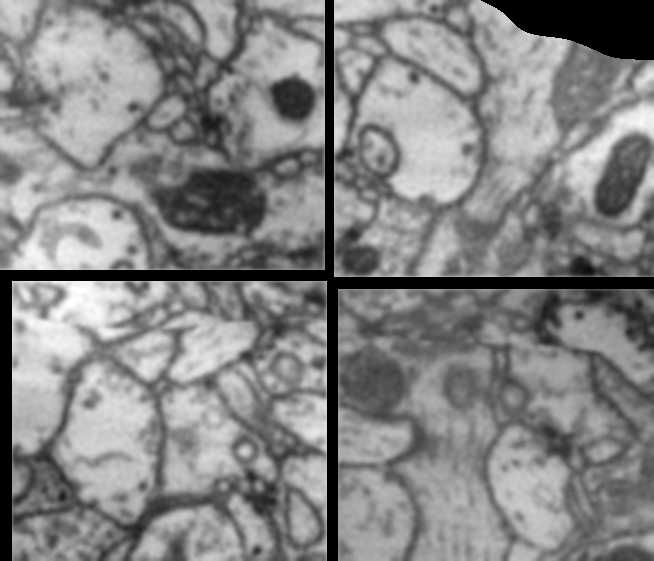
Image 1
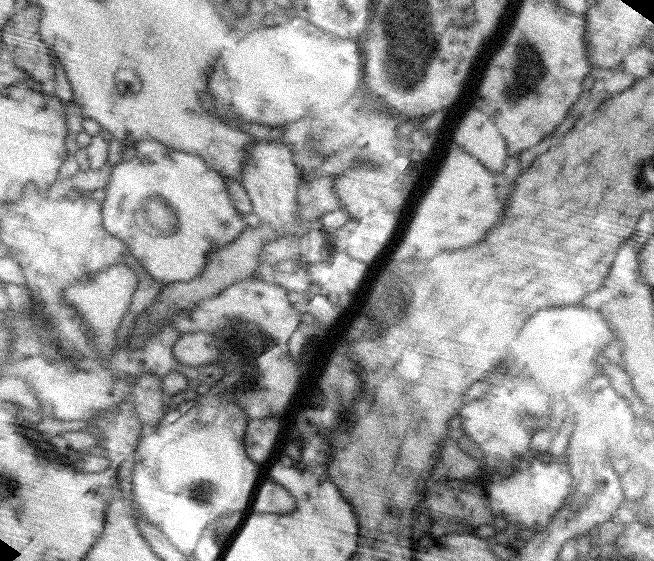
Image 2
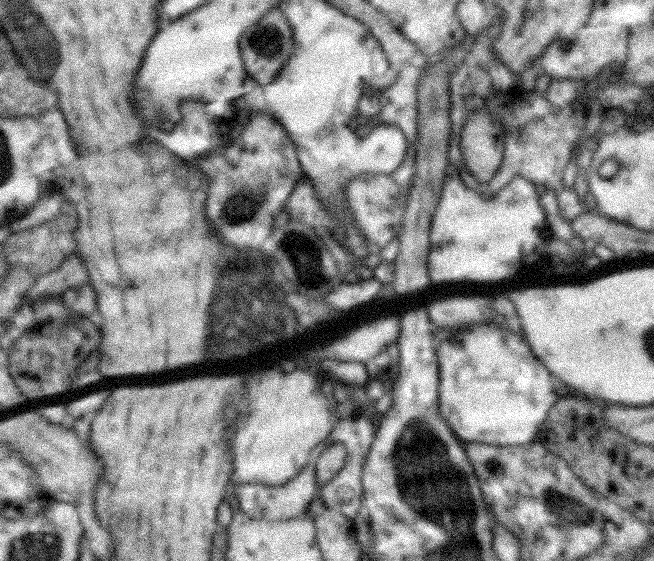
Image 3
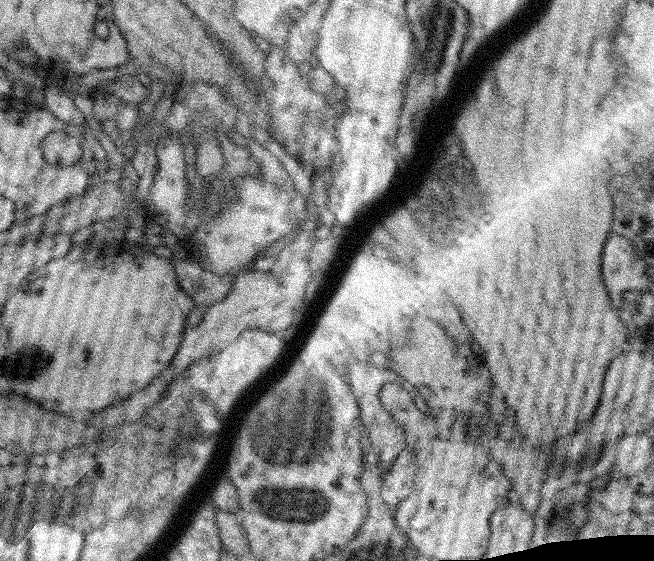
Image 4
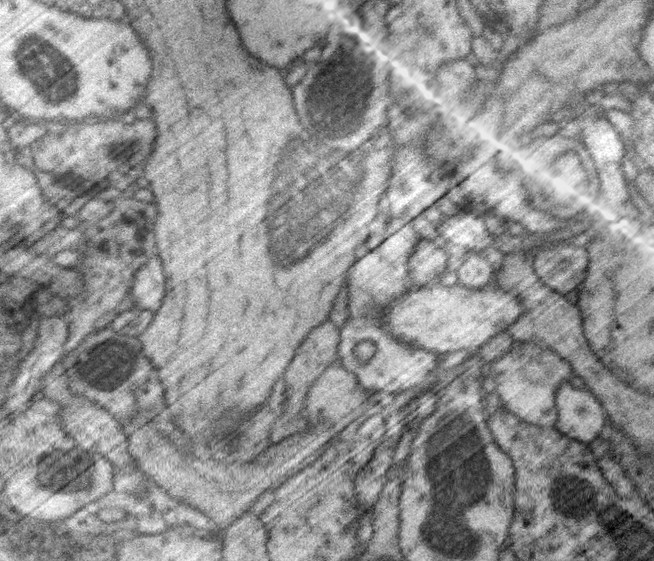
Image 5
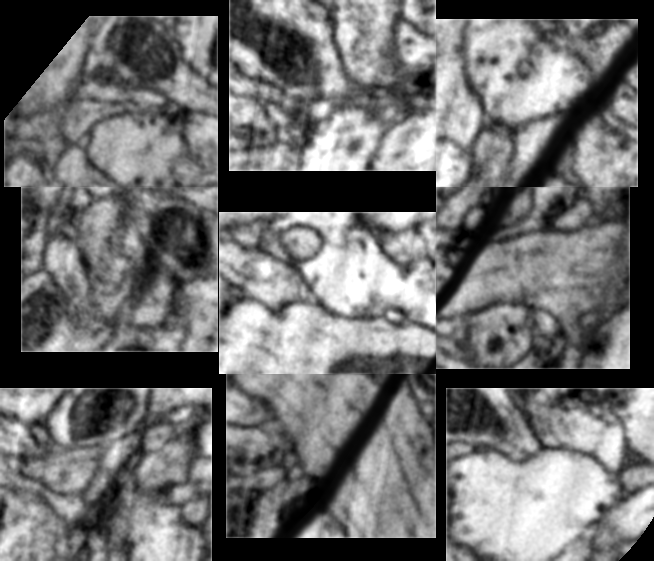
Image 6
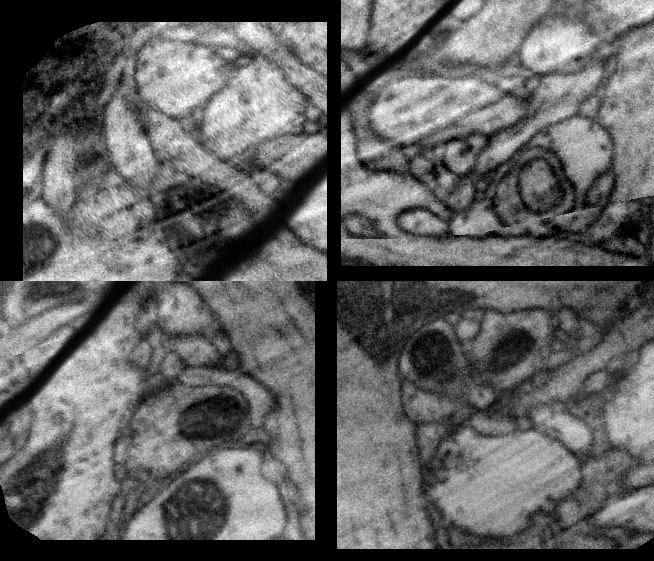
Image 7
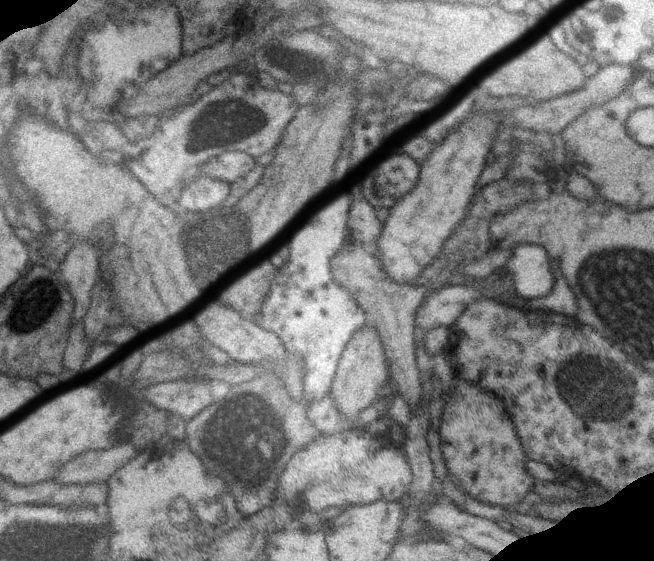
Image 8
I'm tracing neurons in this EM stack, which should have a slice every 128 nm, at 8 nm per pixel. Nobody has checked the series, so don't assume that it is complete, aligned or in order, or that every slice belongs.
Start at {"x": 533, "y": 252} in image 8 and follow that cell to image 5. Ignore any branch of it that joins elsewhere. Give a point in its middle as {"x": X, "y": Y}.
{"x": 578, "y": 416}

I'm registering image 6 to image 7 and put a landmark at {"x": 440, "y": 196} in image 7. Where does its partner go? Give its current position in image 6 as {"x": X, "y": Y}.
{"x": 437, "y": 228}

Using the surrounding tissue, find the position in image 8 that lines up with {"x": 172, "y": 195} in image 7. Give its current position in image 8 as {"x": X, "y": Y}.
{"x": 255, "y": 496}

